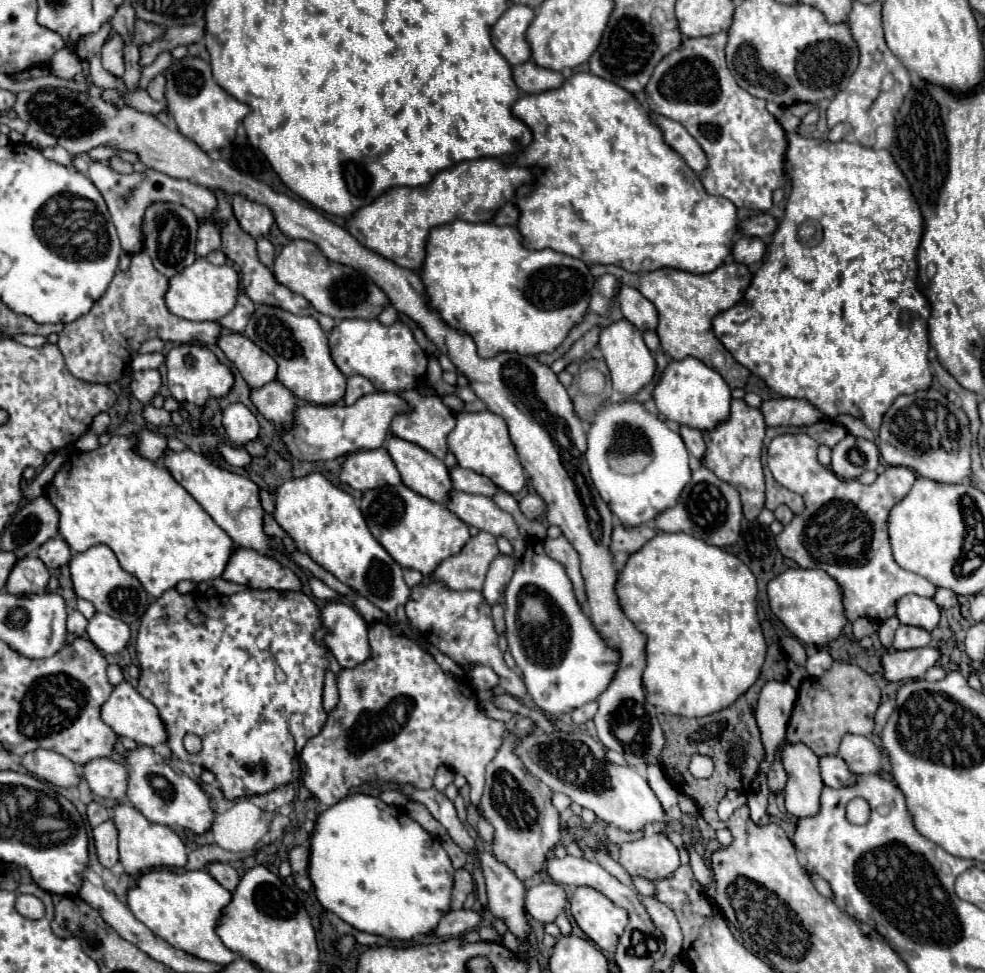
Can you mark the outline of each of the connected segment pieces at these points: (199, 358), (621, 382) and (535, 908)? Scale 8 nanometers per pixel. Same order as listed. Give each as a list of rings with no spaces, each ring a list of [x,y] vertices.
[[[179,345],[167,353],[165,359],[169,373],[169,391],[179,403],[193,403],[197,407],[205,407],[209,399],[221,399],[233,389],[233,373],[231,369],[217,359],[213,351],[201,345]]]
[[[619,319],[619,321],[613,321],[611,325],[603,327],[601,337],[599,337],[599,349],[601,349],[601,353],[603,353],[605,361],[607,361],[611,381],[613,381],[613,389],[617,393],[621,393],[625,397],[631,397],[641,387],[651,383],[653,373],[655,373],[655,359],[653,359],[651,351],[643,343],[641,329],[633,327],[627,319]]]
[[[543,881],[539,885],[533,885],[525,893],[527,913],[541,923],[551,923],[559,913],[563,913],[565,903],[567,897],[563,885],[553,881]]]

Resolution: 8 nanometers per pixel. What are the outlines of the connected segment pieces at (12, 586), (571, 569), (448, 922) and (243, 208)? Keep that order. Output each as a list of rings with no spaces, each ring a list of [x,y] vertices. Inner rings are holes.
[[[25,555],[17,559],[17,563],[13,565],[9,579],[5,583],[5,589],[11,595],[25,597],[33,593],[45,593],[47,583],[49,583],[49,571],[41,563],[41,559]]]
[[[563,535],[557,537],[557,539],[545,539],[545,553],[547,553],[551,559],[559,561],[559,563],[565,567],[565,571],[567,571],[571,583],[573,583],[573,591],[575,591],[577,601],[579,601],[581,605],[585,605],[585,599],[587,599],[587,597],[585,597],[583,577],[581,577],[581,573],[579,573],[579,555],[577,555],[577,551],[571,547],[571,543],[569,543]]]
[[[467,909],[449,911],[449,913],[443,915],[443,919],[439,921],[437,929],[433,929],[431,935],[437,935],[437,937],[461,937],[463,933],[475,929],[479,919],[481,919],[481,915],[477,911],[467,911]]]
[[[239,193],[233,195],[233,211],[237,221],[241,223],[241,229],[253,237],[267,235],[271,225],[275,223],[275,215],[267,205],[255,203]]]

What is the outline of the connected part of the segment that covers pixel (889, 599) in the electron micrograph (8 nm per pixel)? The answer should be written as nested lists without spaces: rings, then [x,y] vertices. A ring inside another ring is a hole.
[[[807,433],[777,435],[767,447],[767,467],[777,483],[799,493],[805,501],[803,513],[795,515],[775,537],[779,551],[801,569],[823,569],[831,575],[843,589],[849,621],[857,617],[885,621],[895,615],[897,599],[907,593],[933,597],[937,591],[933,583],[897,565],[887,535],[889,509],[909,493],[915,473],[909,467],[887,467],[873,485],[861,485],[857,479],[845,481],[817,461],[817,447],[817,441]]]

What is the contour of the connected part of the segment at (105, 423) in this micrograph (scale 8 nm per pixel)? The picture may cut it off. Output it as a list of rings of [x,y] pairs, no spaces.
[[[99,413],[99,415],[93,419],[93,423],[91,423],[91,431],[93,431],[95,435],[105,433],[107,427],[109,427],[109,413]]]

